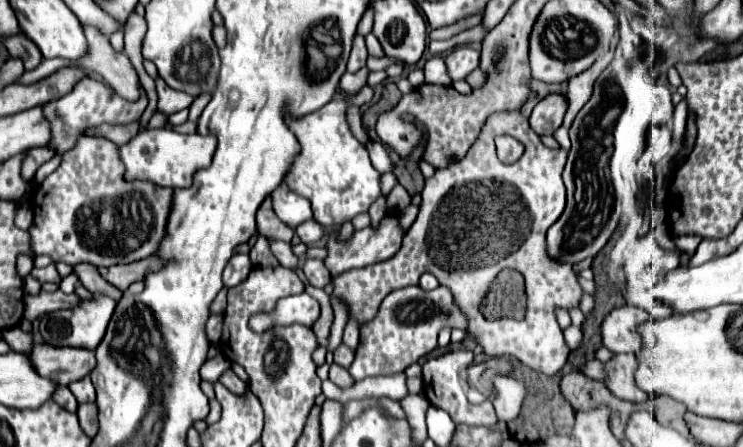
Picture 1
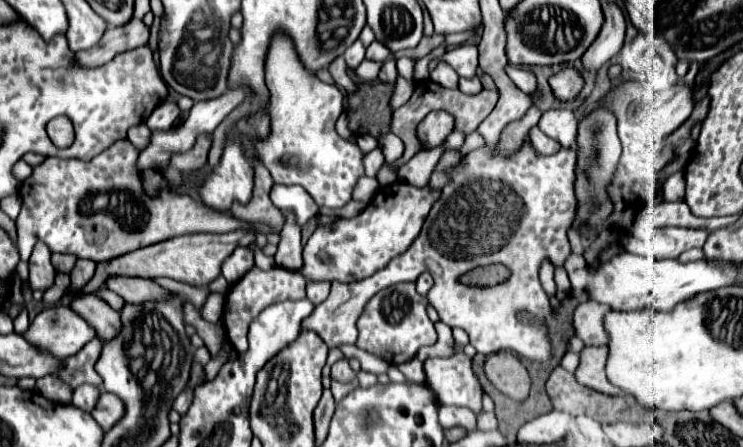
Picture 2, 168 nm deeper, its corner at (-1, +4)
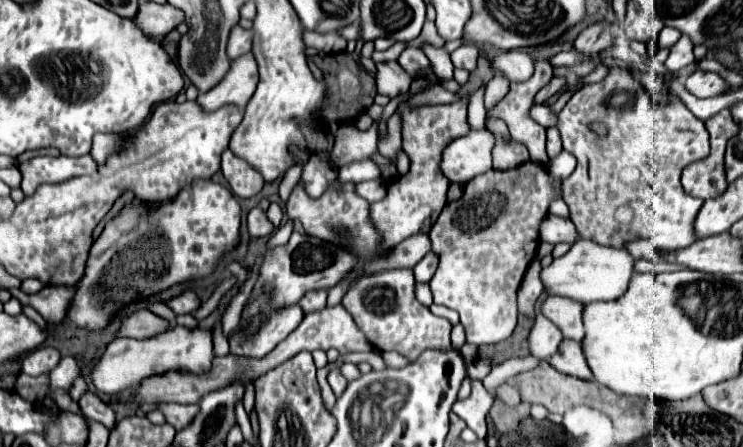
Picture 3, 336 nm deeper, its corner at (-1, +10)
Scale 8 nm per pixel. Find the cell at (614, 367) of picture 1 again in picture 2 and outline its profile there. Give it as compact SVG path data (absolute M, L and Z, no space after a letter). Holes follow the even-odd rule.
M585 347L581 351L581 363L575 371L575 377L579 383L605 395L621 395L623 391L619 387L613 387L613 383L609 383L609 377L605 375L607 357L607 347Z

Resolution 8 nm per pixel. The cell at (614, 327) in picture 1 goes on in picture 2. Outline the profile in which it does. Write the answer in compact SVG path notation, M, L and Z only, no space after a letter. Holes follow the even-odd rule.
M597 301L581 303L575 309L575 315L573 315L575 333L577 333L577 337L581 337L585 341L585 345L607 345L609 337L603 327L603 319L605 319L607 311L611 311L611 307L597 303Z

